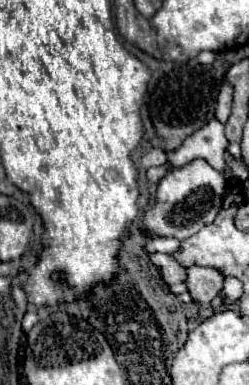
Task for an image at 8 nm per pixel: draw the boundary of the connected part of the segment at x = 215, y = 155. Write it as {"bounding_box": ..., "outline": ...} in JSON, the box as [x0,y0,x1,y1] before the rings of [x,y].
{"bounding_box":[166,118,228,172],"outline":[[[212,118],[206,126],[202,126],[192,136],[188,136],[178,150],[170,152],[166,164],[170,168],[182,168],[192,160],[202,158],[212,168],[222,172],[226,164],[224,162],[226,146],[228,146],[228,140],[224,136],[224,124],[218,122],[218,118]]]}

